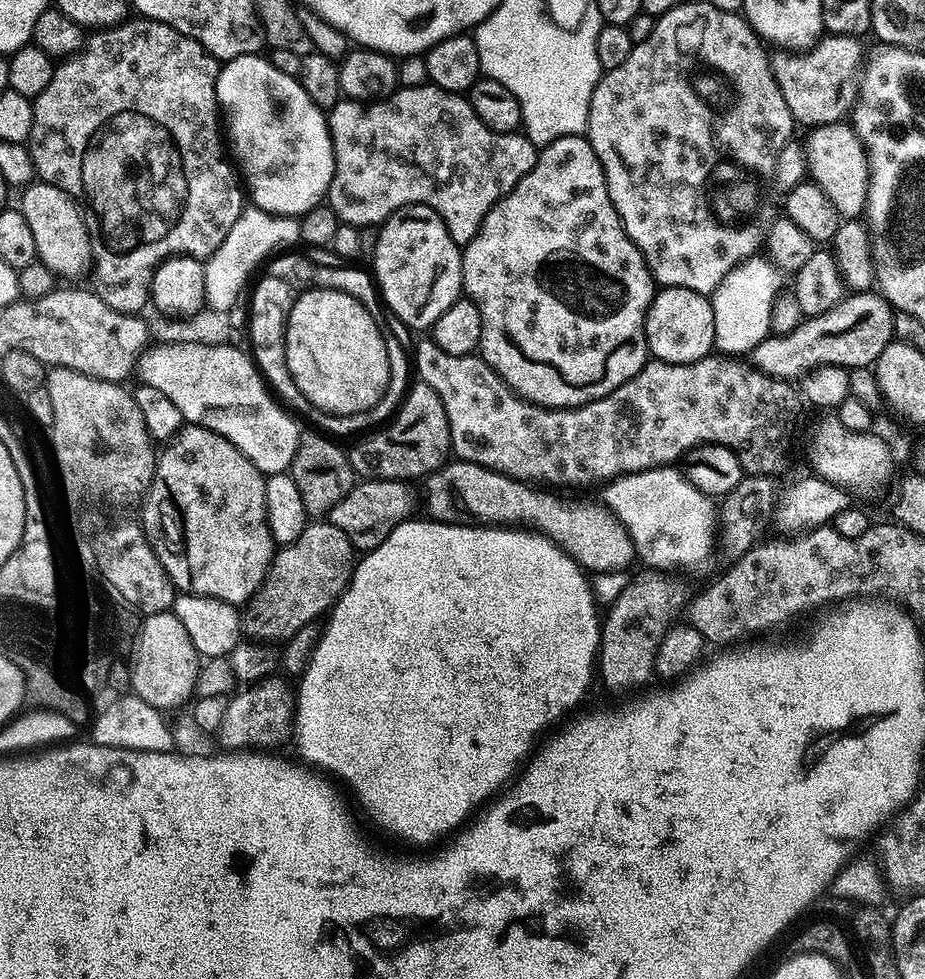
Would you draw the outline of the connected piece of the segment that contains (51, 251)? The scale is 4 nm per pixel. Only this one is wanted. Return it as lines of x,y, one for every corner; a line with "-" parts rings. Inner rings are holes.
33,182
27,185
19,193
19,196
20,204
18,203
18,210
22,214
22,218
26,218
26,223
30,225
30,231
34,233
34,246
36,247
38,259
46,266
50,266
50,270
60,278
76,276
83,268
85,271
90,264
88,229
84,225
81,209
72,197
66,195
58,186
43,182

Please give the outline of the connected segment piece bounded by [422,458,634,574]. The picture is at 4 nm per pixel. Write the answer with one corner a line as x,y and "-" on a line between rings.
459,458
453,459
451,462
445,462
445,464
438,469
437,472
432,472
429,476
423,477
422,485
424,484
424,508
429,517
434,520
440,521
442,524
453,523
457,518
463,518
465,521
471,522
476,526
529,526
531,529
543,532
545,536
555,541
560,545
564,551
571,553
572,557
580,563
581,568
587,570
592,574
599,574
601,572
618,572
627,569
627,564
634,560
634,549
632,547
632,540
628,537
628,532
619,524
619,521
612,515
606,508
597,506
586,506
584,504
574,504
572,502
564,502
558,500
554,495
548,492
542,492
536,488
530,488
523,479
508,476
504,472
495,472
493,468
487,468
481,464
475,464
469,460
462,460

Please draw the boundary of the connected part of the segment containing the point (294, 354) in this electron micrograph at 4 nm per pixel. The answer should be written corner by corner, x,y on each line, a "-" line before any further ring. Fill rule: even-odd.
309,288
301,291
293,299
292,309
288,315
288,325
286,326
286,366
298,386
298,390
303,396
312,403
314,408
321,408
324,412
330,412
334,416
349,417
359,412
370,410
372,405
377,404
386,394
388,389
388,379
390,378
390,358
388,357
388,342
386,332
380,329
380,320
366,310
366,306
358,298
351,297
350,294
339,292
336,289

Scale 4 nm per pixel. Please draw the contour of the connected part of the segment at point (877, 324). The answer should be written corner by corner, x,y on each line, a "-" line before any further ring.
853,291
839,304
828,310
826,314
807,317
789,336
769,334
765,340
758,342
758,346
754,346
750,353
751,367
756,368
759,372
765,372
767,376
773,376
775,380
796,382
815,372
817,368
825,368
828,364
835,368
849,370
875,365
877,358
882,354
882,350
886,350
886,346
891,344
894,339
893,313
892,305
875,291

